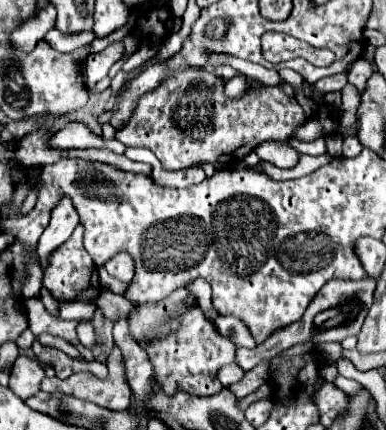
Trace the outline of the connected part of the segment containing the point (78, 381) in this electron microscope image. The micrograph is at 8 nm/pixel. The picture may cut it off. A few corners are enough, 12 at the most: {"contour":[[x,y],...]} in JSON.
{"contour":[[115,345],[107,379],[75,373],[45,377],[43,391],[59,391],[123,411],[131,403],[123,355]]}

